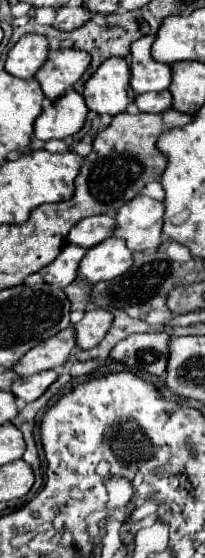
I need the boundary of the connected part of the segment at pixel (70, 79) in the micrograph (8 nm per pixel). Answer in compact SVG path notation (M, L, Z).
M49 49L47 61L39 69L37 81L41 83L41 89L45 97L57 99L63 93L71 91L75 81L85 73L87 65L91 61L89 53L83 53L79 49Z

